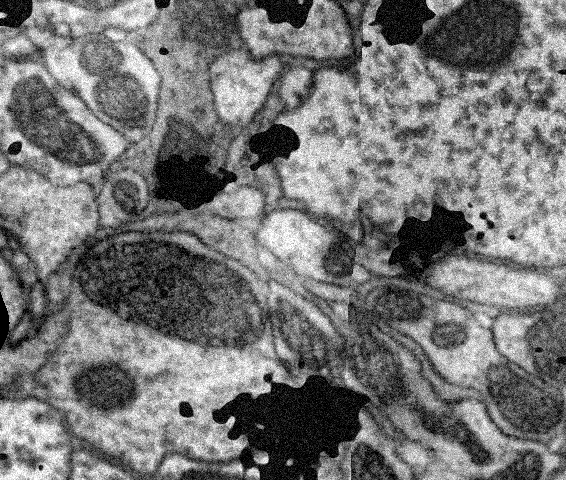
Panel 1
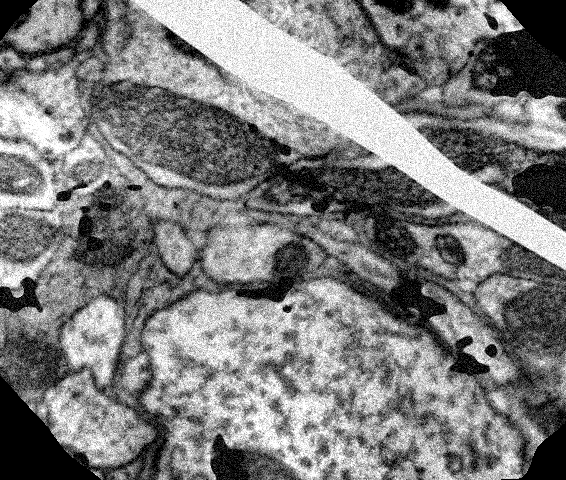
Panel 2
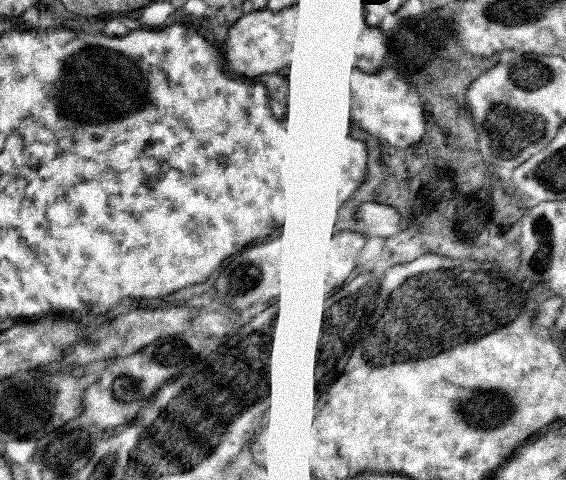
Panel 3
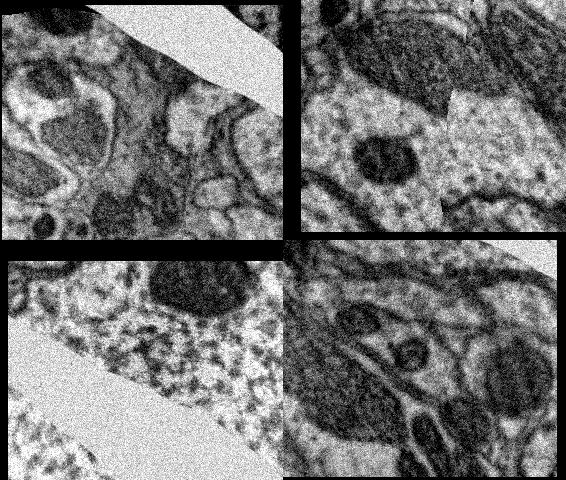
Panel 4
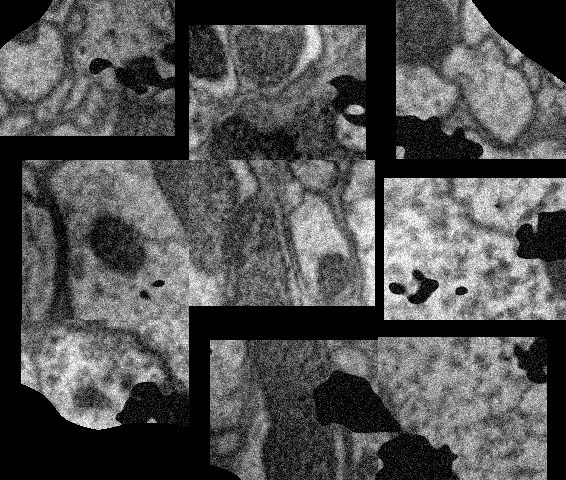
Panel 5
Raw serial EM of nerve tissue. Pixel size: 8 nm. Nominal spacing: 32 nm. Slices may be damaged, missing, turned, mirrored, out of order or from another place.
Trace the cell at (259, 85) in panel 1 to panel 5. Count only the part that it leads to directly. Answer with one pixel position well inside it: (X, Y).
(420, 99)

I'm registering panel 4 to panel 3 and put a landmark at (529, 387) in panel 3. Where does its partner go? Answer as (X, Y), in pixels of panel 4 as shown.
(336, 136)

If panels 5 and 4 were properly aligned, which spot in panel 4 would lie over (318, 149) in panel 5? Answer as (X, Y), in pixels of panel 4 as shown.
(179, 174)

